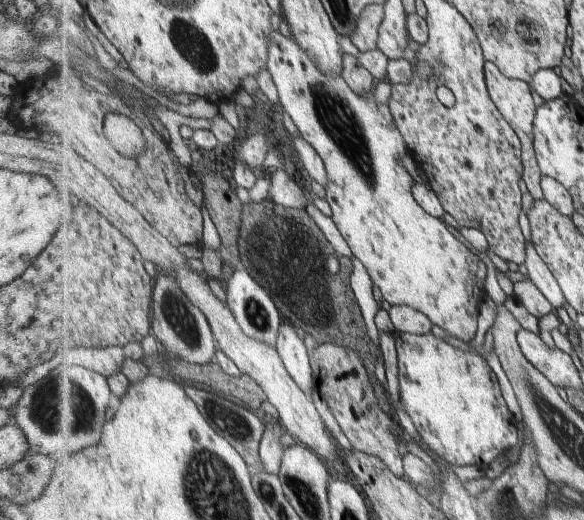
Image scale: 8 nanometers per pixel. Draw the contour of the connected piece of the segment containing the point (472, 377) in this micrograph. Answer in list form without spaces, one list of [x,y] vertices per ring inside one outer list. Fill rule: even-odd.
[[[398,332],[395,335],[399,356],[401,401],[434,453],[454,466],[477,466],[482,469],[487,468],[496,456],[505,454],[518,442],[514,414],[506,404],[498,376],[477,351],[456,348],[444,338],[436,337],[432,333],[413,335]]]

